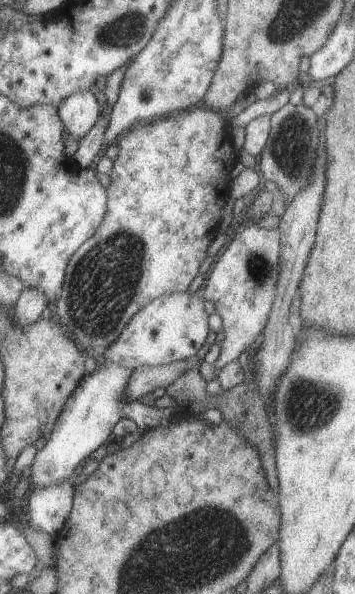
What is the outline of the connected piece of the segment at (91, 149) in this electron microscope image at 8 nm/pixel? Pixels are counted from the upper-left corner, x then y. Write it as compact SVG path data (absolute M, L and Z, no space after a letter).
M107 102L101 110L95 126L82 139L78 139L78 149L72 159L80 168L87 169L93 166L106 147L104 134L110 121L107 112L112 111L112 106Z

